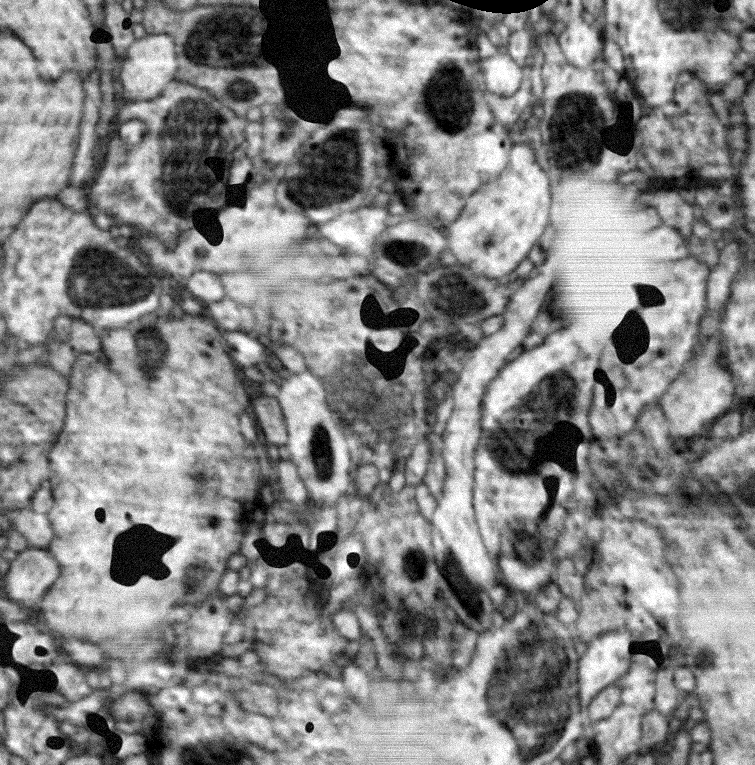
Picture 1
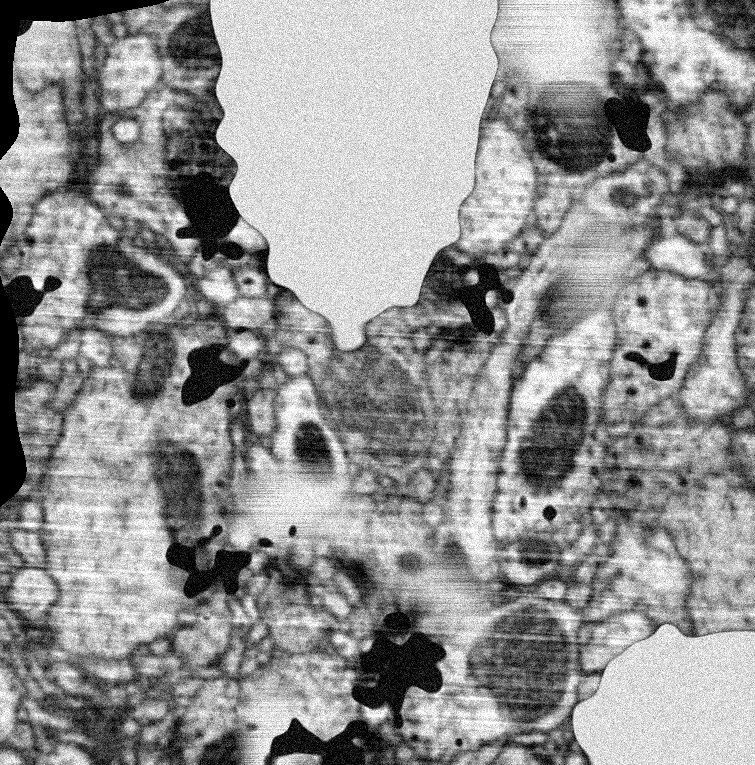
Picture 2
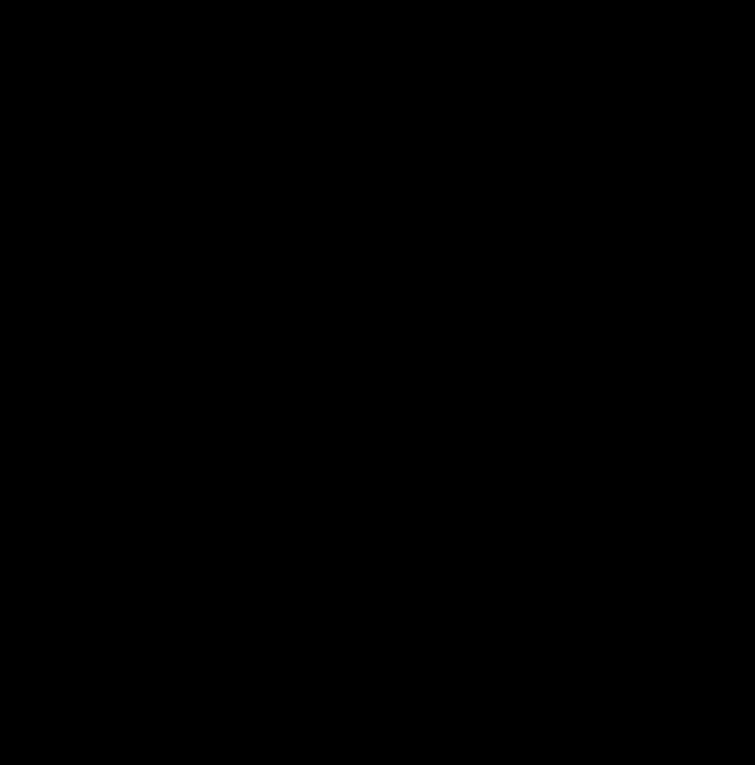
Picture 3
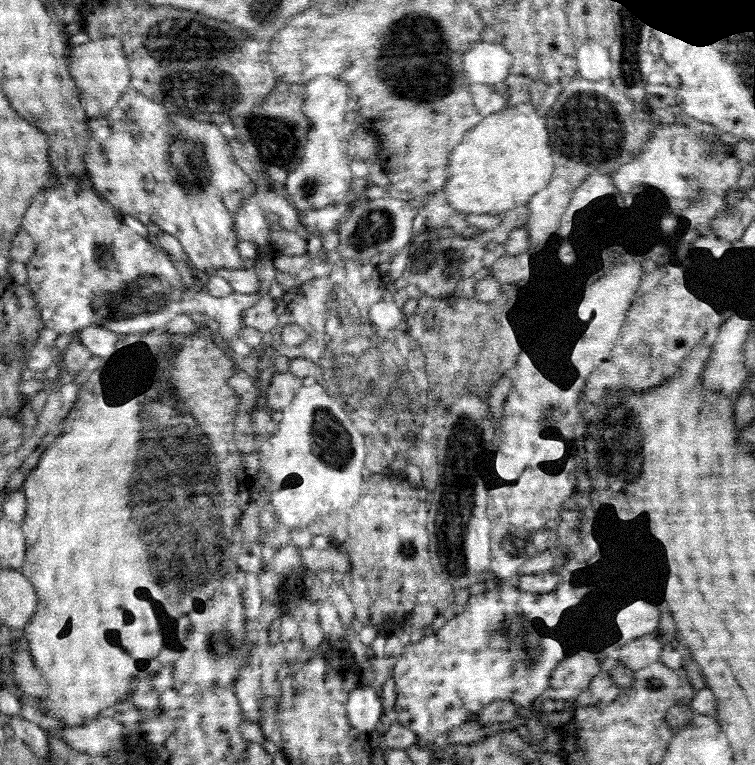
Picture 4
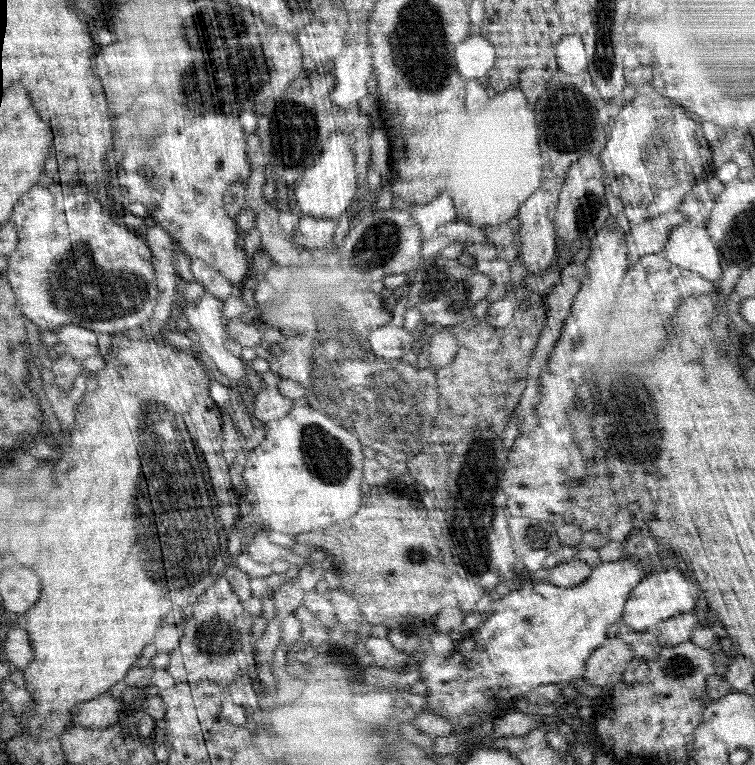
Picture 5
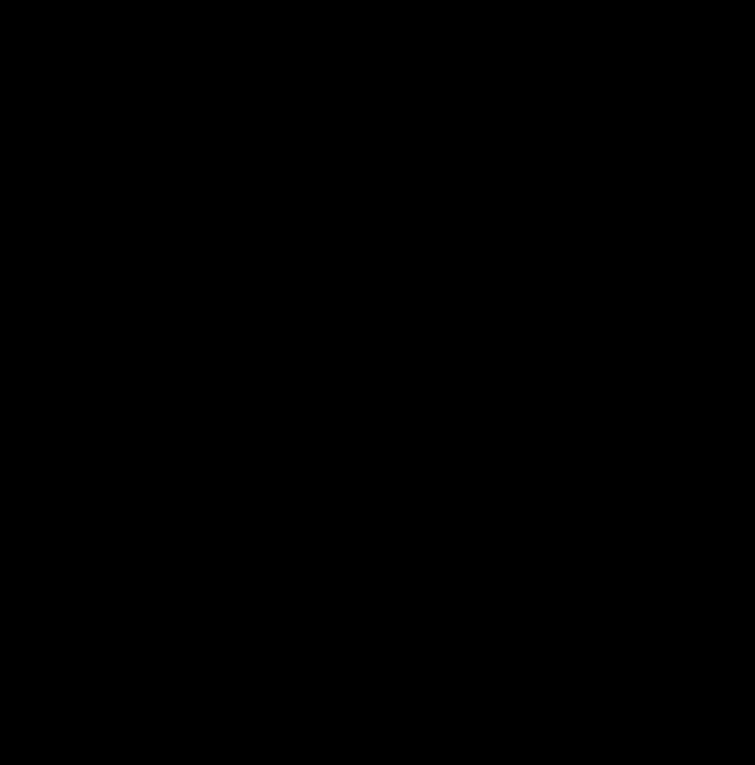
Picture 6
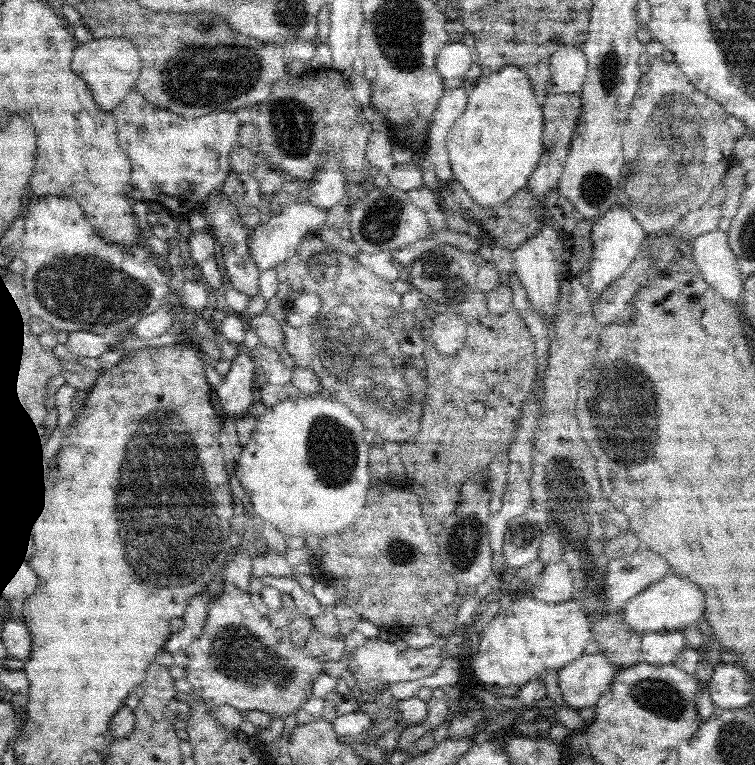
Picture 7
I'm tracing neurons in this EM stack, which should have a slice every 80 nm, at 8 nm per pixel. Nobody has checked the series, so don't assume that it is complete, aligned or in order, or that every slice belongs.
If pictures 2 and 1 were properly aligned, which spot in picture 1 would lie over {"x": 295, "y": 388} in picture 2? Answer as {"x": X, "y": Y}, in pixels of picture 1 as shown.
{"x": 299, "y": 389}

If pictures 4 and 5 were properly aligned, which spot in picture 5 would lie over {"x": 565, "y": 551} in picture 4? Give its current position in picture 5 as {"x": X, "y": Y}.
{"x": 593, "y": 539}

